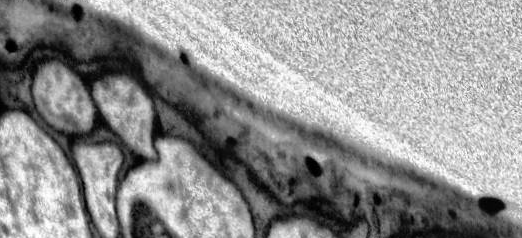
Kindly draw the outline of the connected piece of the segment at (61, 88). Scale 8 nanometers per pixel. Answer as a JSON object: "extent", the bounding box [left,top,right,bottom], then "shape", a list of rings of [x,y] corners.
{"extent":[33,58,97,136],"shape":[[[55,58],[45,60],[37,66],[33,74],[33,102],[49,126],[69,136],[85,136],[97,122],[97,108],[85,80],[71,66]]]}

